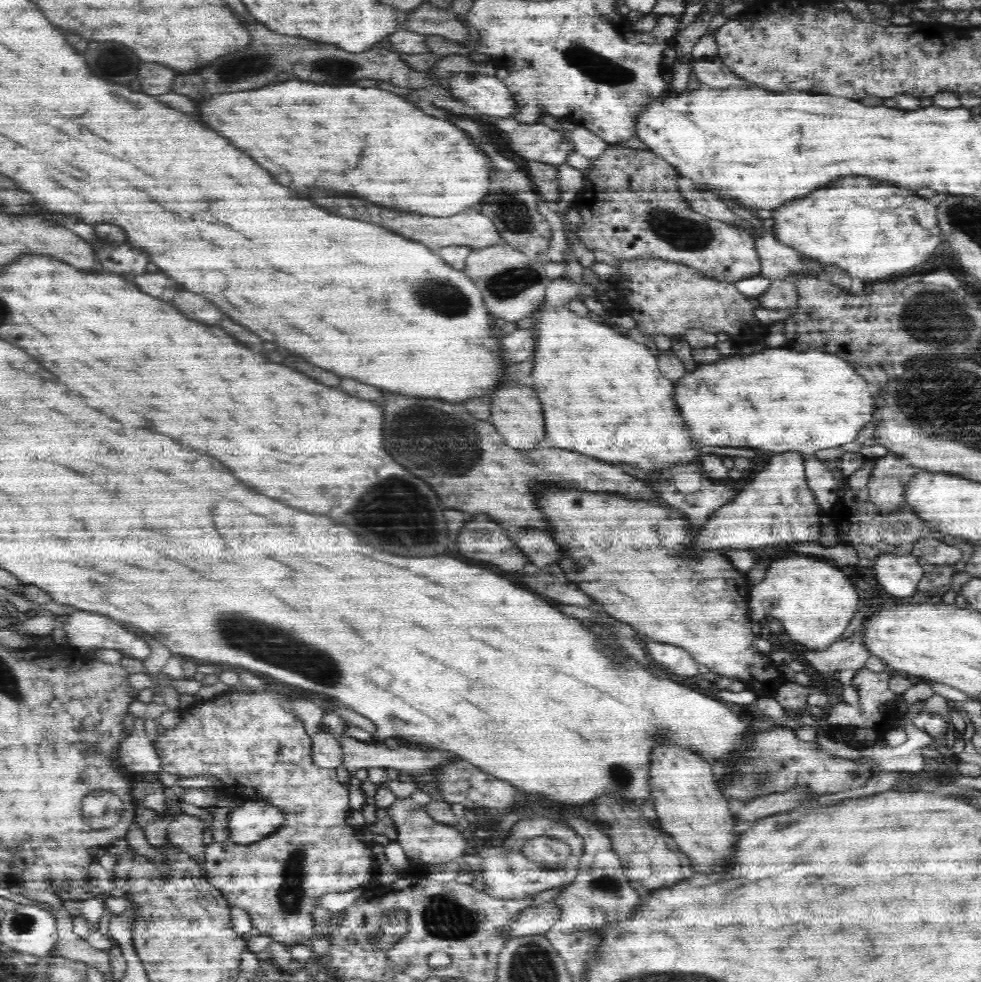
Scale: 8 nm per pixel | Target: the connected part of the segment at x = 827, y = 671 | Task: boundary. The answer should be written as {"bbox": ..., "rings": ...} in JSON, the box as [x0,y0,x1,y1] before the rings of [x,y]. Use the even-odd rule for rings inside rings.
{"bbox":[801,639,868,676],"rings":[[[844,639],[819,649],[807,649],[801,661],[820,674],[831,676],[844,670],[862,669],[868,656],[861,642]]]}

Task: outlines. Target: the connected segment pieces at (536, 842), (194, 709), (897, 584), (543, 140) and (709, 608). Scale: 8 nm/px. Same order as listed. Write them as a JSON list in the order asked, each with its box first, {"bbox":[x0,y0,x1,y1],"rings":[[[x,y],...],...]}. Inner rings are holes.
[{"bbox":[524,838,571,869],"rings":[[[534,838],[524,846],[524,854],[542,869],[569,863],[571,848],[564,841],[554,838]]]},{"bbox":[153,692,380,950],"rings":[[[223,692],[218,693],[214,699],[204,700],[200,703],[195,703],[190,707],[180,711],[180,722],[172,728],[166,728],[162,734],[157,734],[154,738],[153,746],[158,755],[159,768],[176,776],[176,778],[192,778],[193,776],[202,776],[202,774],[216,776],[221,782],[220,791],[228,795],[230,798],[242,798],[243,800],[260,799],[261,801],[270,801],[284,809],[287,813],[286,825],[280,826],[276,832],[272,832],[268,836],[261,838],[253,843],[242,844],[236,842],[230,838],[222,841],[213,841],[208,844],[204,844],[203,864],[210,881],[214,886],[218,886],[220,891],[226,895],[228,901],[232,906],[238,906],[250,916],[252,922],[251,928],[254,928],[260,936],[265,938],[272,938],[274,942],[279,942],[286,946],[288,950],[292,950],[294,946],[298,944],[309,945],[310,940],[315,934],[317,934],[317,927],[312,923],[311,913],[314,910],[313,898],[318,894],[324,894],[324,892],[350,892],[350,890],[356,890],[356,888],[371,886],[373,881],[380,876],[378,874],[378,868],[374,866],[374,860],[372,860],[372,854],[370,854],[370,848],[366,844],[362,844],[362,841],[356,840],[352,834],[355,834],[356,830],[351,826],[344,823],[344,818],[348,816],[350,807],[348,805],[349,789],[347,785],[342,784],[336,775],[336,771],[333,768],[320,768],[314,766],[310,760],[310,744],[312,738],[310,738],[304,729],[302,721],[298,721],[294,718],[294,715],[290,713],[290,701],[287,701],[285,696],[279,696],[279,694],[270,694],[270,692],[262,692],[256,695],[248,695],[245,693],[232,693]]]},{"bbox":[873,556,924,598],"rings":[[[880,556],[873,569],[882,588],[900,598],[916,594],[924,576],[922,566],[914,556]]]},{"bbox":[504,123,570,165],"rings":[[[542,123],[518,125],[512,132],[506,132],[504,140],[511,152],[524,160],[555,165],[564,163],[570,154],[570,143],[562,139],[562,134]]]},{"bbox":[532,481,785,697],"rings":[[[544,481],[536,482],[534,488],[532,488],[532,496],[534,496],[534,506],[538,508],[538,512],[544,518],[544,524],[550,528],[552,540],[556,544],[560,544],[558,548],[560,548],[559,552],[562,554],[562,558],[557,560],[555,568],[561,569],[565,577],[573,582],[584,593],[584,596],[588,596],[609,616],[630,624],[638,634],[644,634],[644,637],[648,638],[648,640],[652,639],[686,649],[696,659],[696,662],[704,664],[711,672],[721,674],[722,677],[738,678],[747,685],[748,690],[760,695],[760,697],[773,697],[776,690],[778,690],[778,686],[785,683],[780,671],[777,667],[774,667],[773,663],[768,661],[768,657],[764,653],[748,650],[748,646],[752,643],[750,638],[753,640],[754,636],[757,635],[756,623],[751,622],[747,616],[744,616],[747,612],[746,602],[748,602],[748,590],[746,588],[750,584],[748,577],[735,568],[722,549],[704,549],[703,546],[699,546],[699,537],[704,526],[698,526],[696,522],[692,522],[692,519],[688,517],[682,507],[672,506],[659,498],[656,500],[656,498],[626,496],[626,494],[616,494],[616,492],[610,492],[610,490],[594,490],[592,492],[592,490],[584,490],[584,488],[580,487]]]}]

